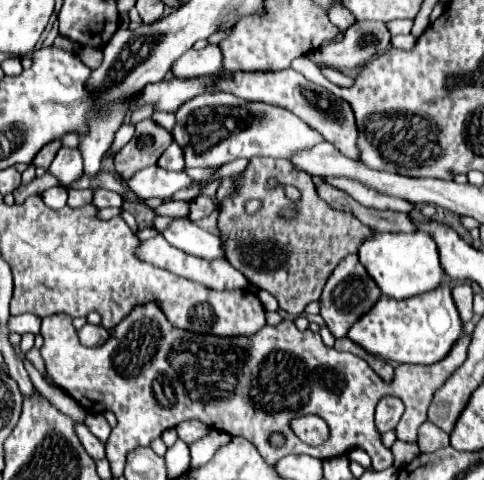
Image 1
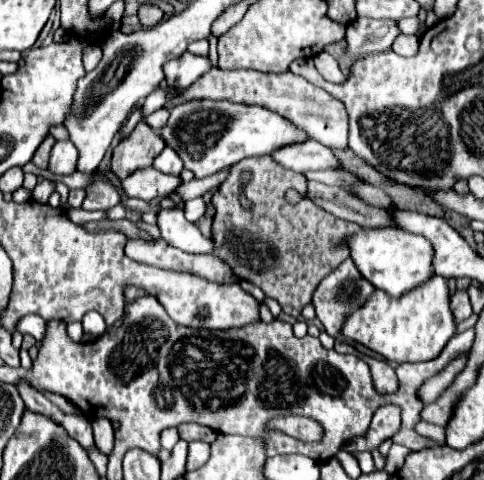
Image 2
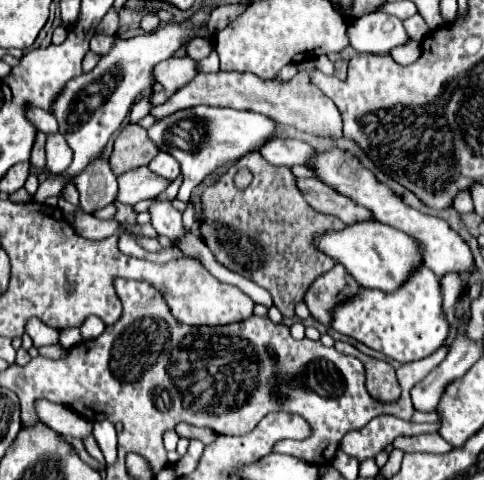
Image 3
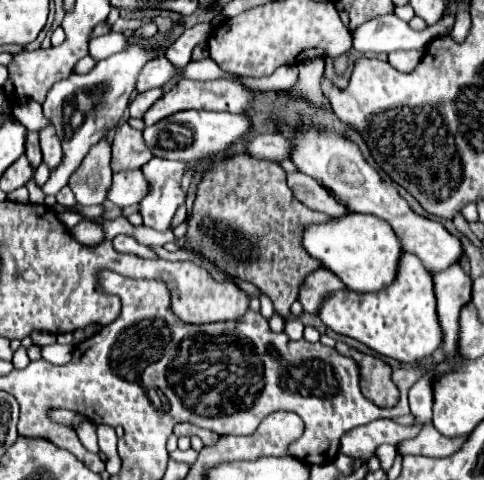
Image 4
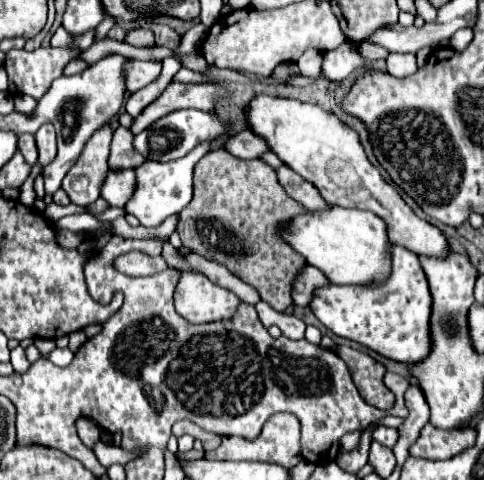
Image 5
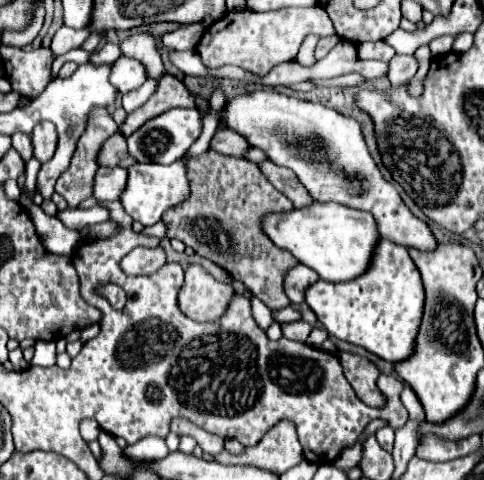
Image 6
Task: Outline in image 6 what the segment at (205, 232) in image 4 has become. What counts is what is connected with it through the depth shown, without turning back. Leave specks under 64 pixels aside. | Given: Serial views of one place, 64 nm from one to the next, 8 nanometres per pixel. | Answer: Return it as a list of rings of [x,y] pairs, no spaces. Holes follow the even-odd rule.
[[[212,150],[200,156],[188,156],[188,182],[190,196],[180,206],[168,208],[162,216],[168,240],[180,238],[196,254],[224,268],[270,310],[288,306],[290,300],[284,294],[284,274],[296,266],[296,260],[268,240],[260,230],[260,218],[268,212],[292,210],[292,202],[266,180],[258,164]]]

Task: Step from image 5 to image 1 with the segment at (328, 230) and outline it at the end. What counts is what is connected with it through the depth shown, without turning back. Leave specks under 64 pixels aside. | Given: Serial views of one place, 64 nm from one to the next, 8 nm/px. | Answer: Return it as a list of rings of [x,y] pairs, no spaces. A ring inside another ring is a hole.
[[[374,232],[370,240],[364,240],[364,244],[360,244],[358,258],[360,264],[364,264],[366,272],[372,276],[372,280],[376,280],[382,294],[388,294],[396,300],[404,300],[434,290],[444,280],[436,242],[424,232],[410,232],[410,234]]]

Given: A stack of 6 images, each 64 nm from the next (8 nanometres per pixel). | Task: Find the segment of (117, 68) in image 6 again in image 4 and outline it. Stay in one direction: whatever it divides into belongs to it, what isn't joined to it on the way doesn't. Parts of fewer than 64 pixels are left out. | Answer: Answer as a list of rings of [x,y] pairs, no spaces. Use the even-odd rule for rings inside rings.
[[[158,58],[158,60],[150,60],[144,66],[144,72],[140,72],[138,80],[136,80],[136,92],[144,92],[148,88],[156,88],[156,86],[166,86],[168,80],[180,76],[182,70],[174,68],[166,58]]]

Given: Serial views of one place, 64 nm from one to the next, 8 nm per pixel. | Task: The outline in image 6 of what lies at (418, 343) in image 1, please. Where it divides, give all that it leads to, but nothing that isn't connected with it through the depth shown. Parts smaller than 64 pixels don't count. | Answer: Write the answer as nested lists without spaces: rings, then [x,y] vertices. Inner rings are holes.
[[[380,238],[372,268],[356,280],[332,284],[318,280],[304,292],[306,304],[314,310],[324,328],[338,340],[362,346],[388,362],[400,362],[412,354],[424,310],[424,286],[420,272],[404,246]]]

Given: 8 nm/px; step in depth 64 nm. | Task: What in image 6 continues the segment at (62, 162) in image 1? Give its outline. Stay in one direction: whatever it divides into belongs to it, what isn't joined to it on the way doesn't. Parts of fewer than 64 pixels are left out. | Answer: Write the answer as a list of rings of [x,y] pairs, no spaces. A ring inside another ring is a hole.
[[[40,122],[32,130],[32,148],[34,148],[34,158],[40,162],[46,162],[52,158],[56,152],[56,126],[52,122]]]

